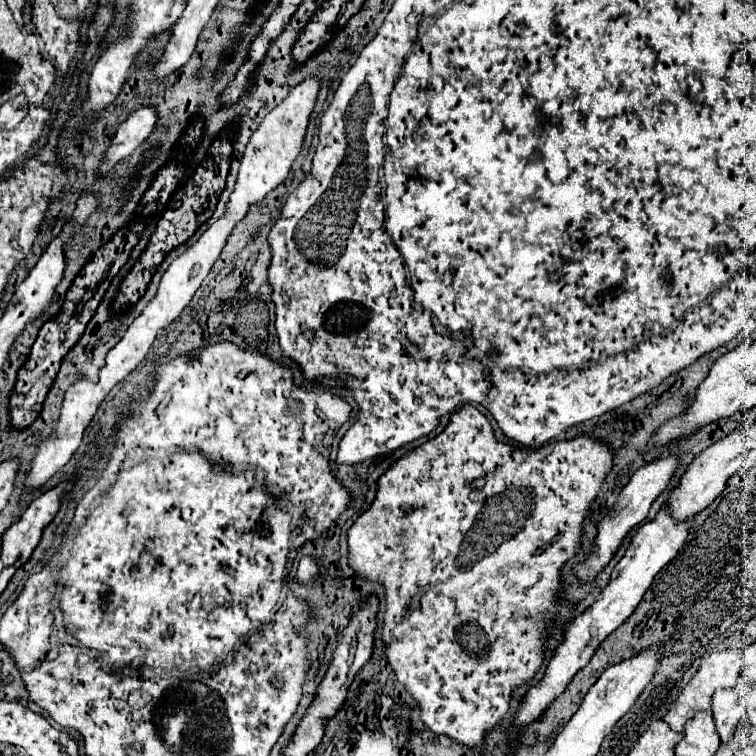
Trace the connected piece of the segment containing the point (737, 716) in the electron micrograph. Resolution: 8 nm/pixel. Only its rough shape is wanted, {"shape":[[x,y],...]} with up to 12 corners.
{"shape":[[717,690],[713,718],[721,742],[745,716],[733,690]]}

